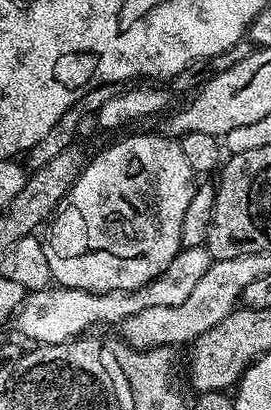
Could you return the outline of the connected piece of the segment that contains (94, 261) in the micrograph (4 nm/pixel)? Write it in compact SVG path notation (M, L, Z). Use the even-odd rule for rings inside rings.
M159 134L153 136L128 136L109 148L104 148L96 157L89 159L80 170L80 177L72 183L72 189L64 195L60 207L47 221L48 233L43 233L42 243L51 279L62 288L81 288L86 292L132 292L136 288L145 288L180 253L182 238L182 218L186 218L186 206L190 206L192 195L196 192L197 181L190 170L190 162L182 155L179 143L175 139Z

